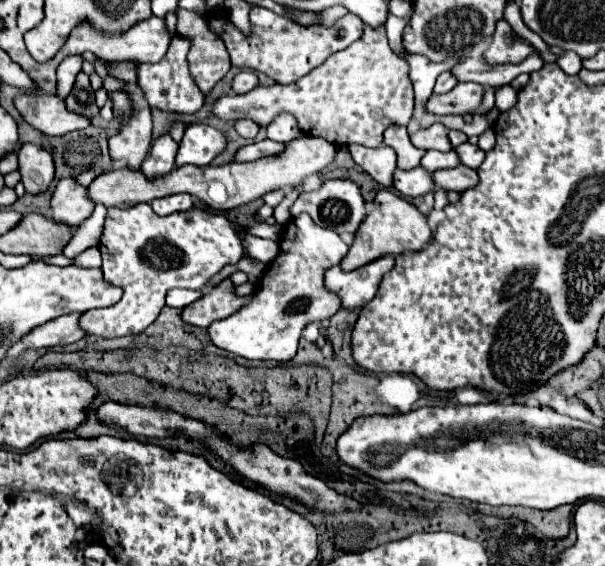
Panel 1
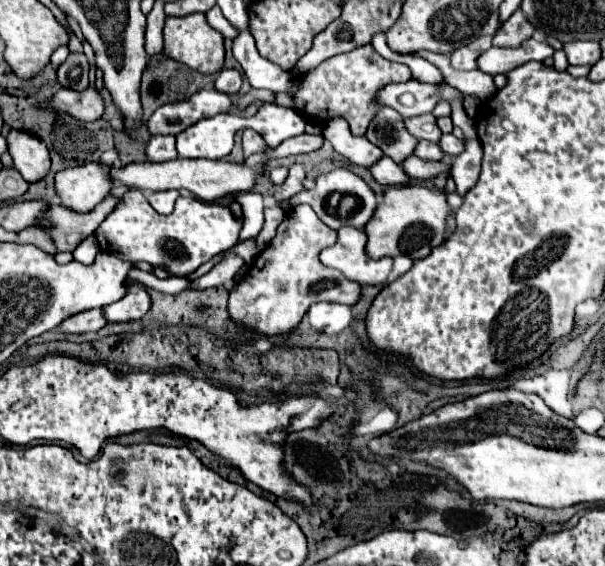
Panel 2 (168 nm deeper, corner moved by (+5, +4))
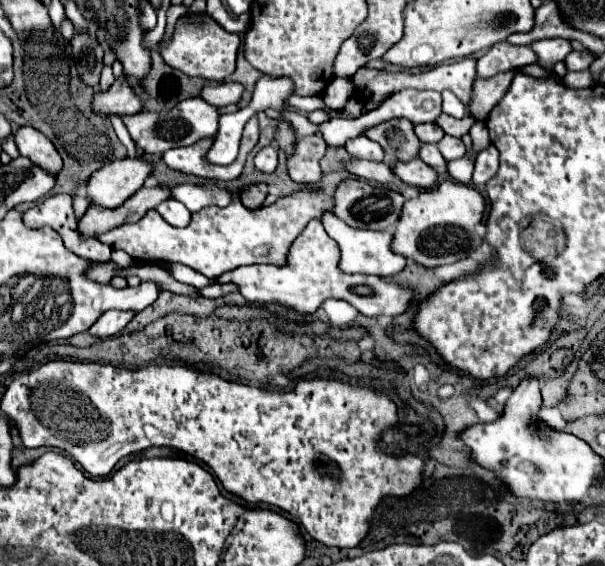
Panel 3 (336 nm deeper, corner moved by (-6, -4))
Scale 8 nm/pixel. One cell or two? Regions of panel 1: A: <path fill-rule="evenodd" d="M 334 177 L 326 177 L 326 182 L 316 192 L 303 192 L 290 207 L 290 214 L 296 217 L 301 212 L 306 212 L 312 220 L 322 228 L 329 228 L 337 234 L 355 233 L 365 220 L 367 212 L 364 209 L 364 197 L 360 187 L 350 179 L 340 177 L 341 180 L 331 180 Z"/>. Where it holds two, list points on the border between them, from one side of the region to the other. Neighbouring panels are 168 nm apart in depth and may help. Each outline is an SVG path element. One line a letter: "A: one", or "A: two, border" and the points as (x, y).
A: one

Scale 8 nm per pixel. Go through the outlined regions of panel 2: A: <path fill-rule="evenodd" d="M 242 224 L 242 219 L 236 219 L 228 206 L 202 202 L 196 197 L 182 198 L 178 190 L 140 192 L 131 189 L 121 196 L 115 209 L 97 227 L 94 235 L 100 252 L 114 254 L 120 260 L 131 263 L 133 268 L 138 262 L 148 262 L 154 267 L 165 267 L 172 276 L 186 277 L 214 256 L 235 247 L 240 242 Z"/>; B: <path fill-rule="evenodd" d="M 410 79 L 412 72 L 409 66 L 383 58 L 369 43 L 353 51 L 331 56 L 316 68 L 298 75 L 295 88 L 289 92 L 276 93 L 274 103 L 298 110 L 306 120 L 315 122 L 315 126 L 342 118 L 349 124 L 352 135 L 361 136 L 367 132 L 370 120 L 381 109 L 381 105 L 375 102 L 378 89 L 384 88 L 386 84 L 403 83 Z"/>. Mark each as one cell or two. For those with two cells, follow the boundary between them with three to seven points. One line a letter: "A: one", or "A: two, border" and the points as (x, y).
A: two, border (146, 192), (145, 198), (148, 203), (161, 214), (168, 214), (180, 197)
B: one

